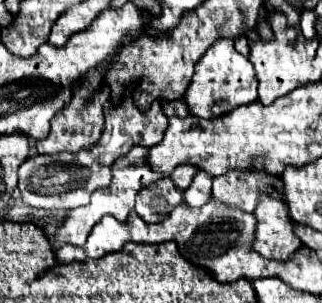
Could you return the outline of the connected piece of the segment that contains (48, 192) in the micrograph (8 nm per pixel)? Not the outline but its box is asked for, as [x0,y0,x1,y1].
[18,95,168,209]

